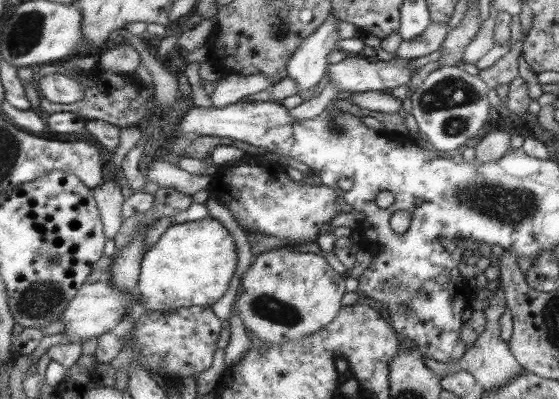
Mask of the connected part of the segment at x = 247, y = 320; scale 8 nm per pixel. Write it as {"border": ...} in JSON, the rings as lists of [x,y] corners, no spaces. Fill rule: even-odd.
{"border":[[[290,247],[269,249],[252,257],[248,269],[241,275],[241,294],[235,301],[237,318],[253,336],[269,344],[283,344],[287,340],[299,340],[329,325],[342,308],[343,278],[333,271],[325,258],[314,253],[290,250]]]}

